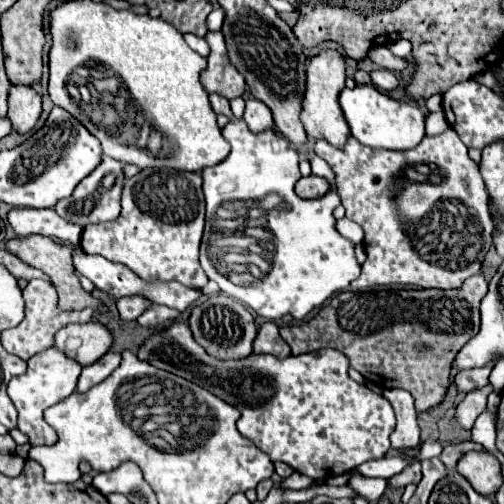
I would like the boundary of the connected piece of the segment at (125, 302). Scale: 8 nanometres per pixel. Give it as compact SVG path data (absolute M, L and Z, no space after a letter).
M124 297L118 301L118 311L124 321L134 321L146 311L148 305L150 303L144 297Z

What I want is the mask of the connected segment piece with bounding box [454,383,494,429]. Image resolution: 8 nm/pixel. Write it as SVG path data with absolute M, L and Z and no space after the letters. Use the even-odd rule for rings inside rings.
M488 383L482 389L474 389L466 395L466 399L456 407L456 417L454 421L458 421L464 429L472 429L476 417L486 409L486 397L490 395L494 387Z

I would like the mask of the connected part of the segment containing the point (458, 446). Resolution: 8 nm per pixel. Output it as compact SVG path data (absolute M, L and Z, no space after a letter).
M466 441L466 443L450 443L444 447L442 455L440 455L440 461L444 463L446 469L456 469L456 463L460 461L460 457L468 451L482 451L484 447L478 445L478 443L472 443L472 441Z

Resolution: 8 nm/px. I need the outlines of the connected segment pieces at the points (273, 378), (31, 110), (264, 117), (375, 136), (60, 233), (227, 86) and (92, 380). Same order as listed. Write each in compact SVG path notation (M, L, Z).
M174 321L170 327L152 333L136 351L138 359L148 361L150 365L170 371L178 377L184 377L226 403L240 409L242 417L238 419L238 431L248 437L258 449L262 449L274 463L288 463L294 471L308 475L312 479L326 479L332 475L342 475L354 467L380 459L390 449L390 433L394 431L396 419L392 405L382 395L374 393L366 385L360 385L348 375L348 359L336 349L318 349L304 355L290 355L286 359L276 359L272 355L248 355L244 359L222 361L210 357L194 339L188 323Z
M12 85L10 87L10 97L8 97L8 119L12 121L14 131L18 133L28 133L40 113L42 113L42 99L38 95L38 91L34 91L32 87L26 85Z
M252 97L246 99L246 109L244 109L244 117L242 119L248 123L248 127L252 131L264 131L264 129L274 125L272 111L262 101L252 99Z
M356 85L354 89L344 89L340 93L340 107L346 115L352 135L362 145L368 145L368 147L406 151L406 149L414 149L426 135L426 129L424 129L426 115L420 111L420 107L412 103L400 103L380 93L374 85Z
M12 209L8 219L18 237L44 235L78 245L82 235L80 225L62 219L54 209Z
M210 31L206 35L206 41L212 49L208 57L208 67L202 73L202 83L208 93L218 93L226 99L242 97L244 93L244 75L230 63L224 35L220 31Z
M108 351L104 357L100 357L96 363L88 365L82 369L82 375L78 379L78 393L86 393L90 387L102 383L118 365L120 365L122 355L118 351Z

